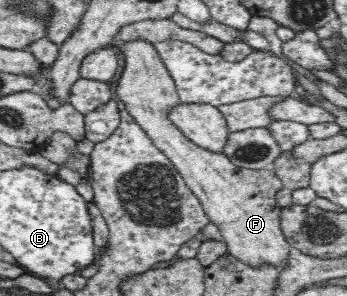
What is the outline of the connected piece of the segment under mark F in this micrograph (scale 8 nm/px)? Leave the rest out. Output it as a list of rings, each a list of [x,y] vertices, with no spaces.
[[[137,38],[117,48],[123,54],[125,66],[117,82],[116,95],[154,145],[175,165],[185,184],[199,199],[210,223],[221,232],[228,252],[249,266],[272,264],[277,271],[283,269],[285,258],[289,258],[293,248],[281,229],[282,208],[275,199],[284,187],[283,181],[271,167],[257,170],[239,167],[223,153],[201,148],[183,136],[167,117],[167,112],[182,100],[154,43]]]

